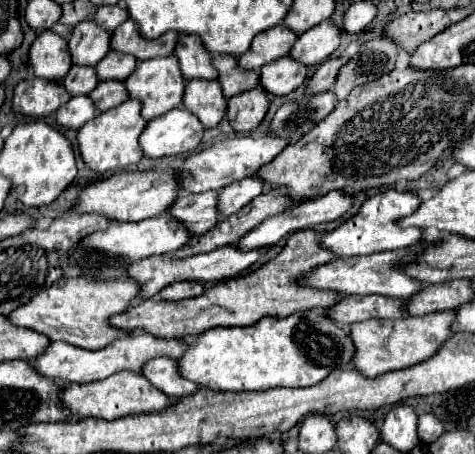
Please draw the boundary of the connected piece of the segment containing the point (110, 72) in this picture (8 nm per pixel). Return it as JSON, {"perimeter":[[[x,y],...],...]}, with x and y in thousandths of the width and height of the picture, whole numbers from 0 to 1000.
{"perimeter":[[[232,110],[223,128],[202,141],[211,176],[265,176],[282,159],[282,150],[286,150],[286,128],[244,110]]]}

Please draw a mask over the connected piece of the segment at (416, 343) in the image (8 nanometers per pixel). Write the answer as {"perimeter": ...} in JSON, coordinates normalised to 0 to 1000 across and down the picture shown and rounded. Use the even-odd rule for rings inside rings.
{"perimeter":[[[952,683],[947,687],[914,687],[884,700],[838,700],[838,705],[775,705],[775,709],[749,709],[737,718],[737,744],[749,767],[741,784],[745,811],[771,828],[792,833],[808,819],[842,815],[872,806],[876,797],[905,789],[918,780],[918,771],[939,753],[947,740],[943,709],[952,709]]]}

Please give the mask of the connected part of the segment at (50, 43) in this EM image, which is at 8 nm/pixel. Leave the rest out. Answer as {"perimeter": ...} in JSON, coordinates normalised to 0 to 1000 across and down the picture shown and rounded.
{"perimeter":[[[93,66],[76,79],[63,106],[63,150],[72,167],[97,176],[131,176],[152,145],[143,88],[109,66]]]}

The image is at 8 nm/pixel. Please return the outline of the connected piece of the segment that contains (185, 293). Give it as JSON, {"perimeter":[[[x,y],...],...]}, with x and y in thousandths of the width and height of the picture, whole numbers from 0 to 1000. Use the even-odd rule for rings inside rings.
{"perimeter":[[[371,621],[349,630],[337,643],[341,661],[392,661],[392,656],[408,656],[421,652],[429,643],[429,630],[421,621]]]}

